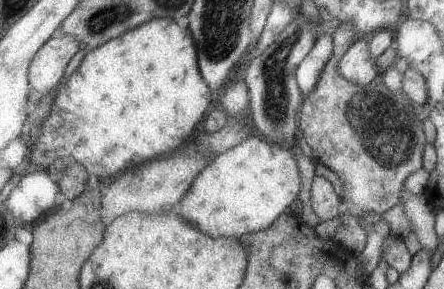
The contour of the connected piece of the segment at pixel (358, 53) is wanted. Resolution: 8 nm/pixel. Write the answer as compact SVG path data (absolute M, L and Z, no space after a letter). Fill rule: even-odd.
M368 37L356 38L354 44L345 50L338 62L338 74L348 82L367 85L377 81L377 66L368 54Z

